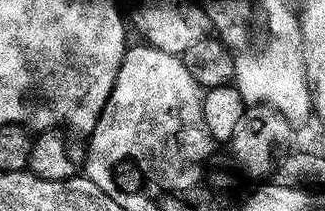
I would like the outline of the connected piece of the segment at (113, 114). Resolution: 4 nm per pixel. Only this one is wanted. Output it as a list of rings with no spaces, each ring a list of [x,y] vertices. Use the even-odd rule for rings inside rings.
[[[146,43],[138,44],[132,44],[124,51],[113,91],[109,91],[109,99],[86,138],[85,173],[100,173],[107,179],[112,176],[111,168],[114,165],[119,165],[122,161],[140,161],[167,188],[164,190],[191,189],[198,181],[204,180],[205,162],[213,148],[211,134],[203,122],[205,91],[197,83],[197,79],[189,75],[182,56],[166,53]]]

